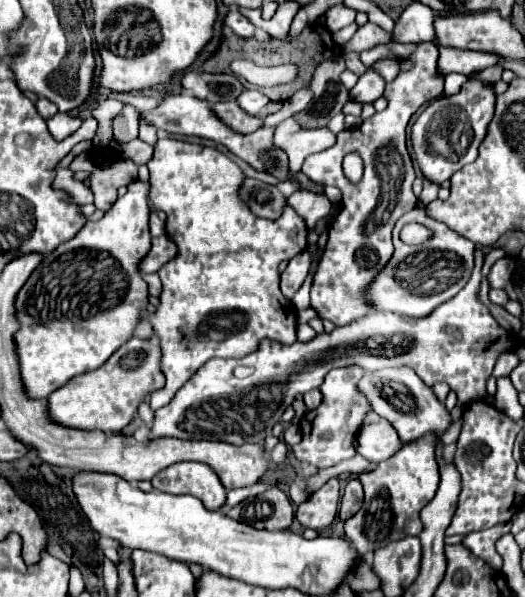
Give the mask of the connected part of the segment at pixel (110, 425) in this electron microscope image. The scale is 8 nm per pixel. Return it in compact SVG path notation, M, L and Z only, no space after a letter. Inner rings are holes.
M131 337L111 355L111 359L105 365L101 365L95 371L77 375L69 379L63 387L53 391L47 397L49 419L69 429L81 429L81 431L99 429L103 433L121 431L133 419L141 399L151 391L163 387L165 377L161 375L159 359L161 359L161 349L155 339L143 341Z

